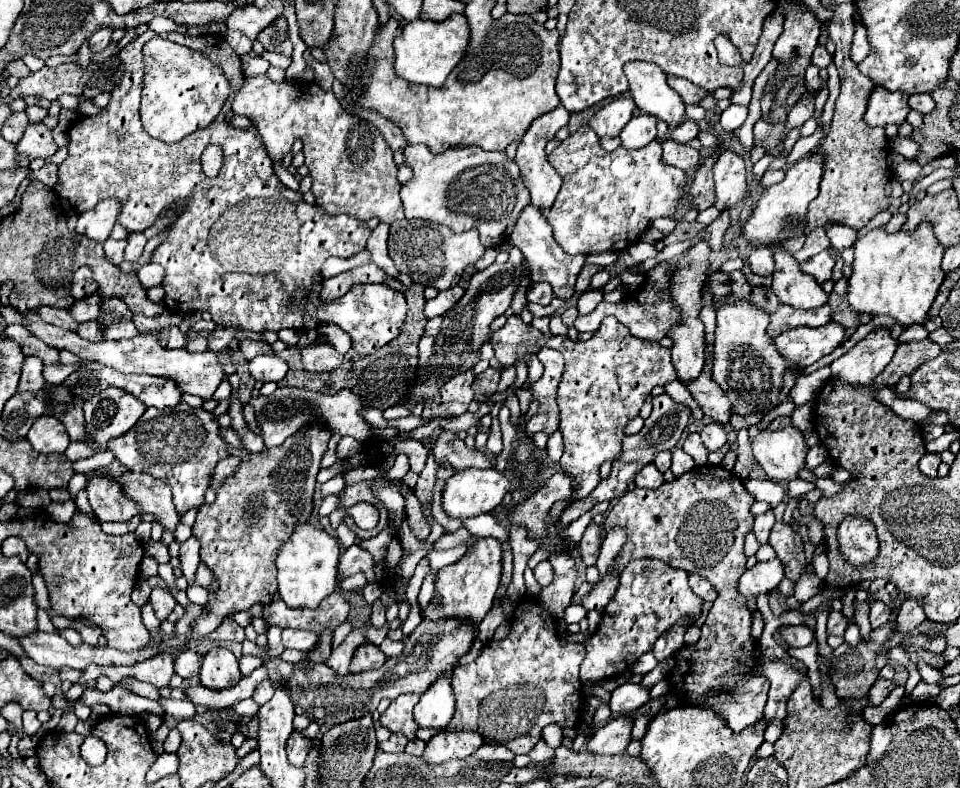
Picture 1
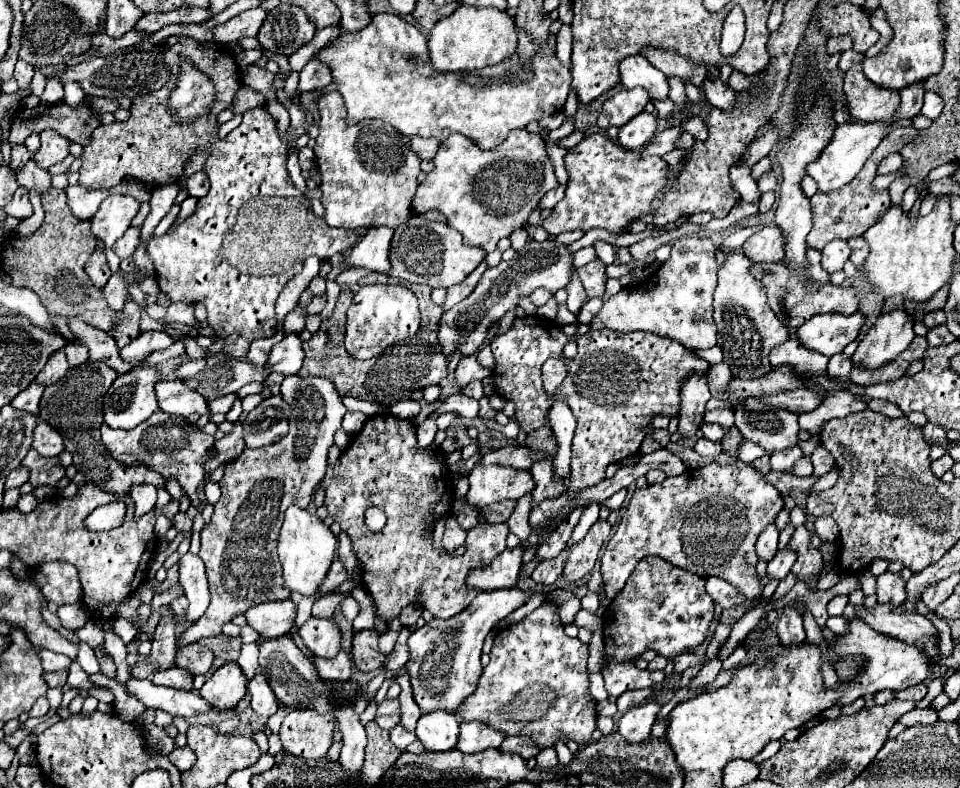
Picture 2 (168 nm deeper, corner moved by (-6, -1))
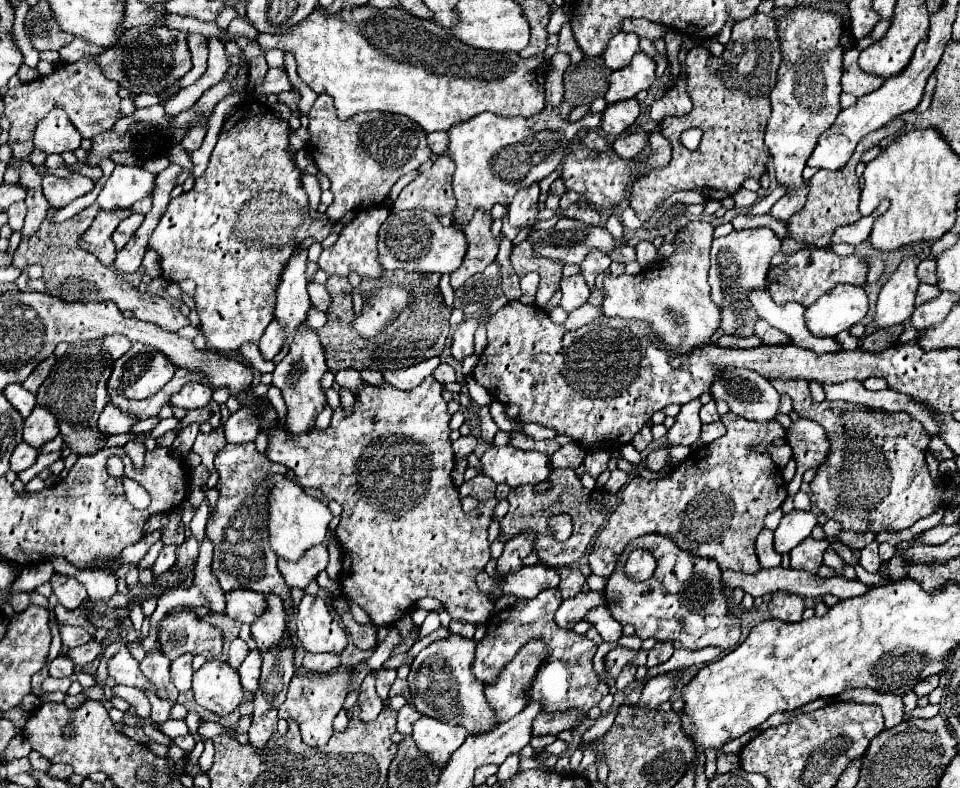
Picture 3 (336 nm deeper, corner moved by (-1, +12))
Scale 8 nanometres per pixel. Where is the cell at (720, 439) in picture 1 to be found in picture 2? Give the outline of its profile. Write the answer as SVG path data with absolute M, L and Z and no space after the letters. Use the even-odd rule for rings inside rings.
M706 423L706 425L702 427L702 435L704 435L706 439L710 439L710 441L722 441L726 433L728 433L728 429L722 427L722 425L718 425L718 423Z

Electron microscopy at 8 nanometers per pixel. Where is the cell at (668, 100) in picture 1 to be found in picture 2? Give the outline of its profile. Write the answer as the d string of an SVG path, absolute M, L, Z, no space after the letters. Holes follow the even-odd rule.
M636 55L636 57L626 57L620 63L620 77L622 77L622 85L626 89L634 89L634 87L644 87L650 95L650 99L668 99L668 77L664 77L664 73L660 73L646 57Z

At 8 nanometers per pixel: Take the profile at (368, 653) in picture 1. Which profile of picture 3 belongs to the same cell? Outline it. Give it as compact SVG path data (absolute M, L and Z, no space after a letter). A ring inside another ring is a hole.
M349 610L341 612L339 616L341 616L343 624L345 624L347 634L351 636L351 642L359 650L371 650L371 648L377 646L377 630L375 630L375 626L361 626L361 624L357 624Z

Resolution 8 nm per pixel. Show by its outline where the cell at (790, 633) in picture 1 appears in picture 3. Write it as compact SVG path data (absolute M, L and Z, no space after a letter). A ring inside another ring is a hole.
M777 592L777 594L773 594L773 598L769 602L771 616L777 620L785 620L785 622L799 622L803 610L805 610L805 606L803 606L801 596L795 596L789 592Z

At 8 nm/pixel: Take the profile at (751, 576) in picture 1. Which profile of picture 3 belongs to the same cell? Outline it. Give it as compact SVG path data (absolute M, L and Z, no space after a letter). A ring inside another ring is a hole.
M793 510L785 514L775 530L775 550L779 554L791 552L801 540L805 540L811 534L815 524L817 524L817 518L813 512Z

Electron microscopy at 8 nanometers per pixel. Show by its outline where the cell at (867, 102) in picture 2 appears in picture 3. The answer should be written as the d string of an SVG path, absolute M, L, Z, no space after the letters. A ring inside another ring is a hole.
M851 48L845 52L845 60L843 60L843 76L841 76L841 88L843 92L849 92L857 98L861 98L863 94L873 92L875 88L879 88L883 84L883 78L875 78L867 72L863 72L857 64L859 58L859 50Z

